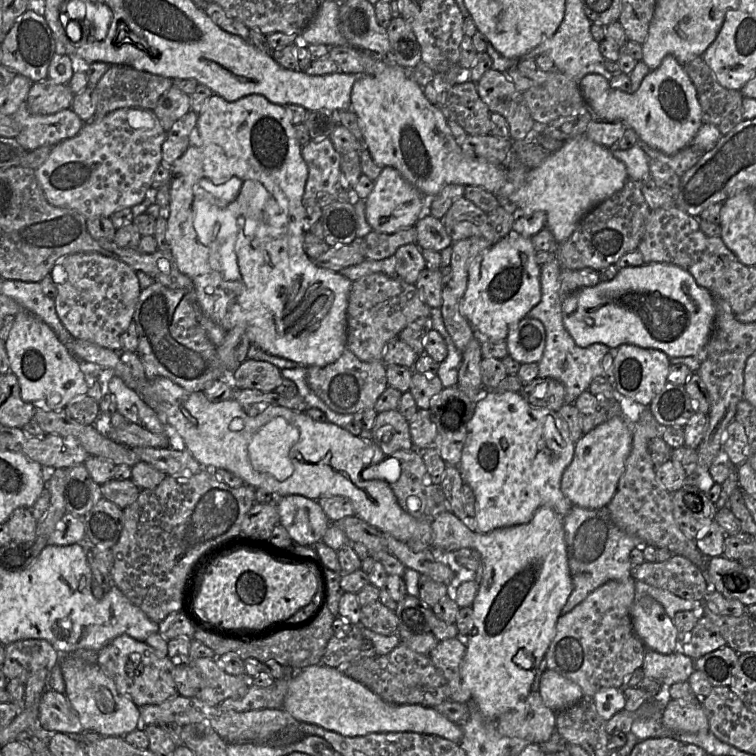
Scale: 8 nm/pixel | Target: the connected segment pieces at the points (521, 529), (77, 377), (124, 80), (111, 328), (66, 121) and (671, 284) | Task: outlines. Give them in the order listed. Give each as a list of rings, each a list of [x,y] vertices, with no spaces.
[[[540,507],[526,524],[497,528],[486,533],[472,531],[451,511],[439,512],[432,521],[433,550],[452,552],[466,548],[478,551],[483,560],[483,578],[471,605],[474,627],[467,637],[460,675],[462,683],[471,693],[471,699],[487,719],[496,720],[527,698],[537,669],[554,638],[557,620],[572,592],[563,519],[564,516],[553,509]]]
[[[29,311],[13,317],[5,349],[24,402],[51,411],[62,411],[75,398],[87,395],[89,386],[79,359],[67,350],[47,324]]]
[[[110,65],[95,86],[98,102],[91,121],[99,121],[107,114],[121,108],[140,107],[153,110],[159,98],[173,86],[168,77],[140,71],[128,66]]]
[[[86,252],[60,258],[49,275],[57,288],[57,296],[54,299],[56,313],[70,335],[75,339],[122,352],[121,337],[132,322],[135,306],[141,293],[136,271],[121,261],[99,253]]]
[[[25,102],[12,117],[19,126],[15,139],[27,151],[41,146],[56,146],[76,136],[84,125],[84,121],[71,108],[51,115],[38,115],[31,113]]]
[[[652,262],[624,267],[610,281],[601,281],[595,286],[577,290],[563,300],[562,312],[566,330],[581,348],[595,343],[609,348],[632,344],[657,349],[669,358],[676,358],[694,356],[708,345],[716,307],[711,292],[699,286],[689,272],[671,263]]]

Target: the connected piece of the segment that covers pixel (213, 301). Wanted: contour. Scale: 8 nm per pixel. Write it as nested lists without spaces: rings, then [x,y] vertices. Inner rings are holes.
[[[212,94],[198,114],[188,149],[171,165],[166,238],[180,272],[193,281],[196,302],[207,318],[226,332],[236,326],[245,327],[251,344],[271,355],[298,362],[302,367],[323,367],[337,361],[347,349],[347,308],[353,282],[339,272],[317,266],[304,251],[303,194],[308,178],[308,167],[301,149],[294,124],[285,106],[274,104],[260,94],[250,94],[234,102],[228,102],[217,94]]]

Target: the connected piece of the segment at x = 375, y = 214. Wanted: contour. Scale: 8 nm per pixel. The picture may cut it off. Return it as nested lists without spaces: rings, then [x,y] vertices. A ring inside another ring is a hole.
[[[386,166],[374,181],[373,189],[365,201],[365,216],[373,230],[381,233],[395,233],[413,227],[418,219],[429,215],[432,197],[422,194],[393,167]]]

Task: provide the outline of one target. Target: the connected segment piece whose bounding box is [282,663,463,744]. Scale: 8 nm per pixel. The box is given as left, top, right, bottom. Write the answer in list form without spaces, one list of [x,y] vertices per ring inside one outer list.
[[[322,663],[298,670],[292,676],[282,709],[299,722],[315,724],[345,736],[414,732],[440,736],[457,744],[463,738],[461,726],[434,708],[418,704],[390,704],[337,668]]]

